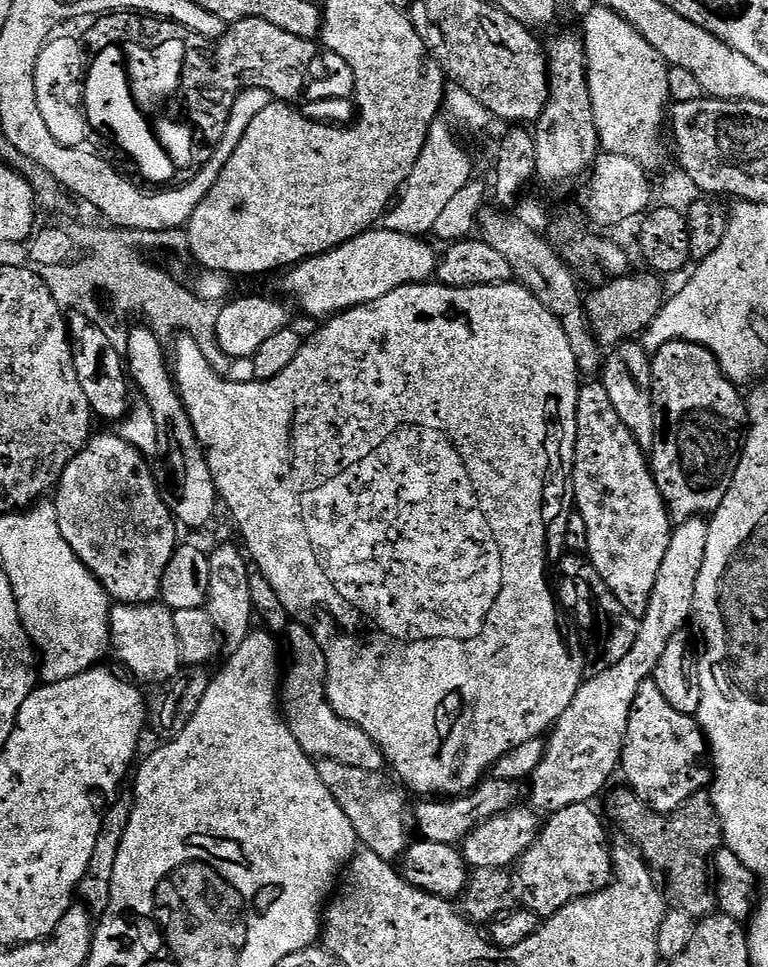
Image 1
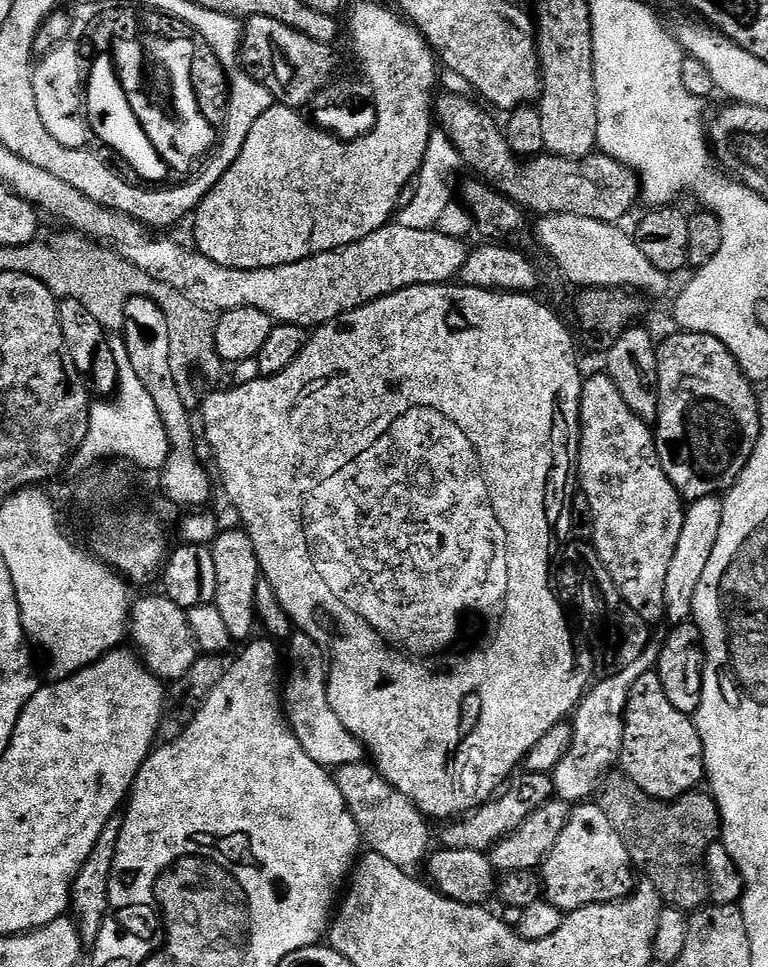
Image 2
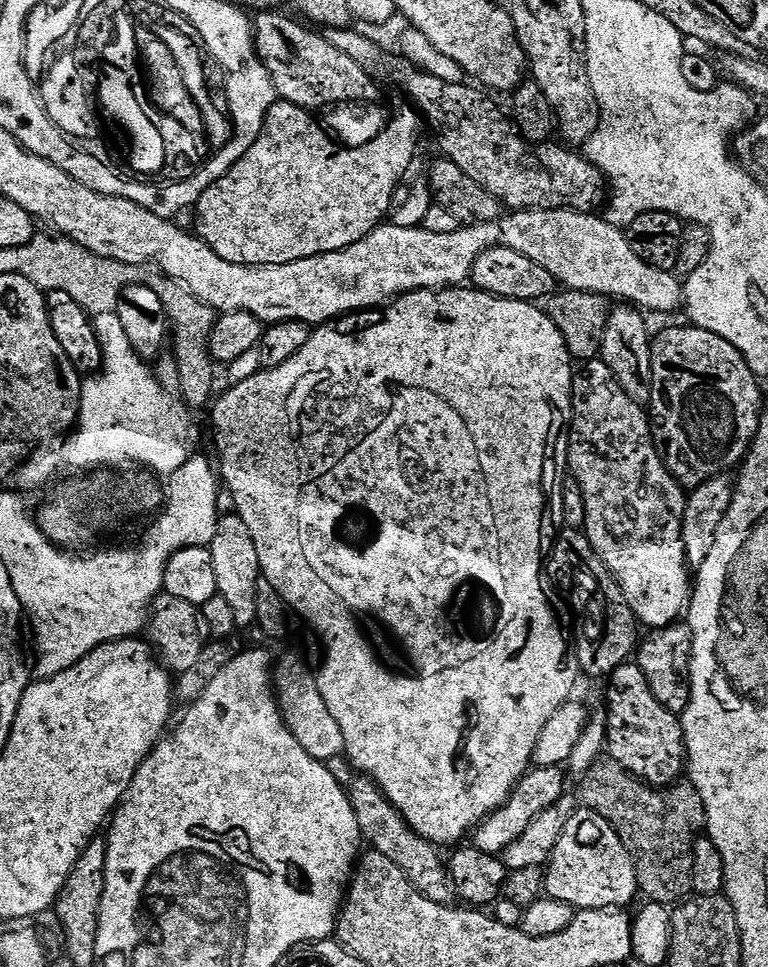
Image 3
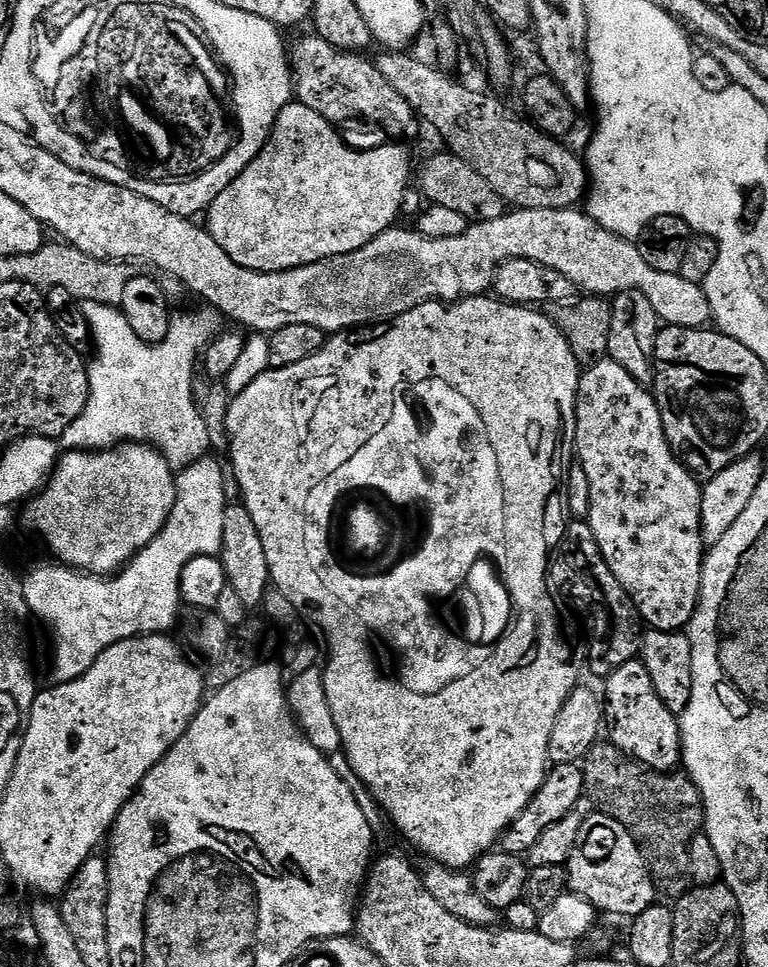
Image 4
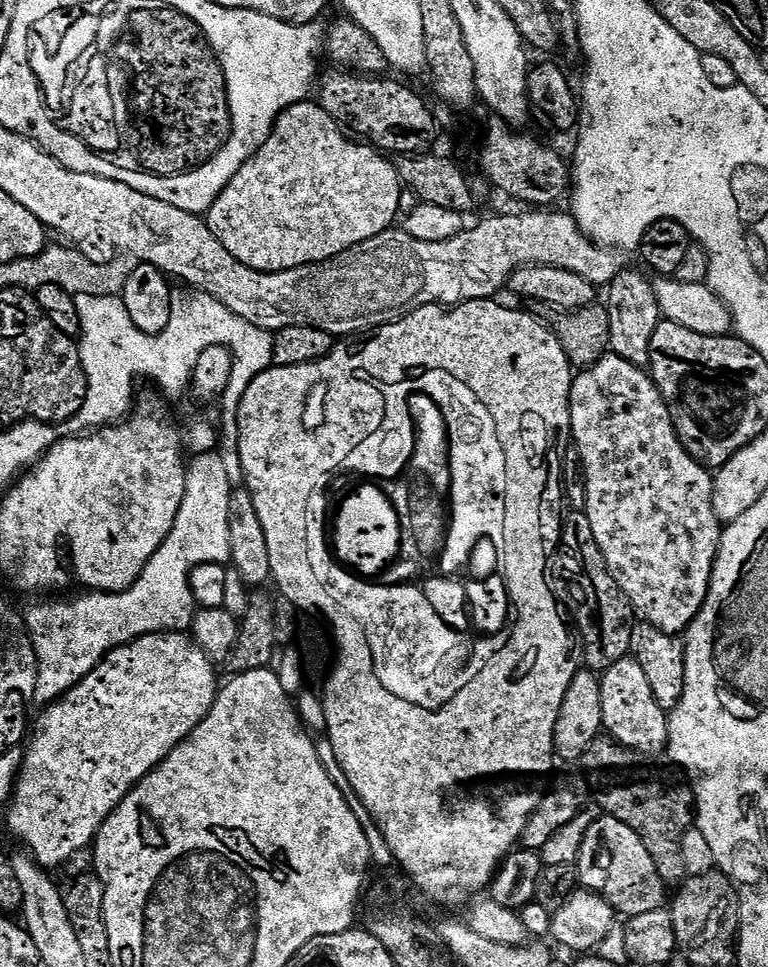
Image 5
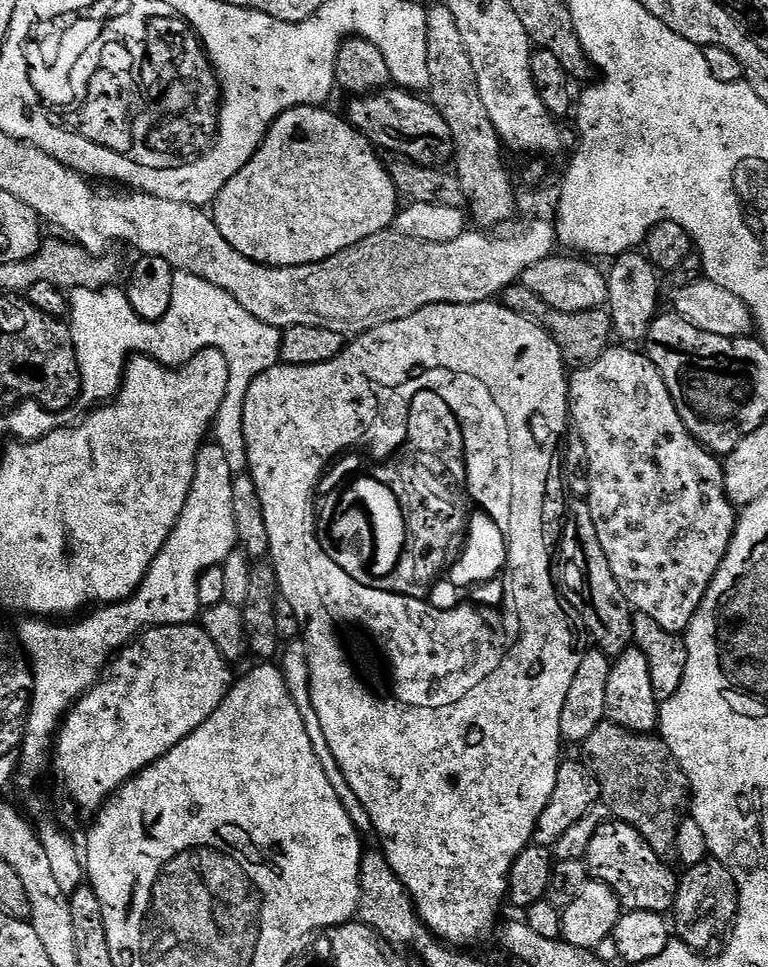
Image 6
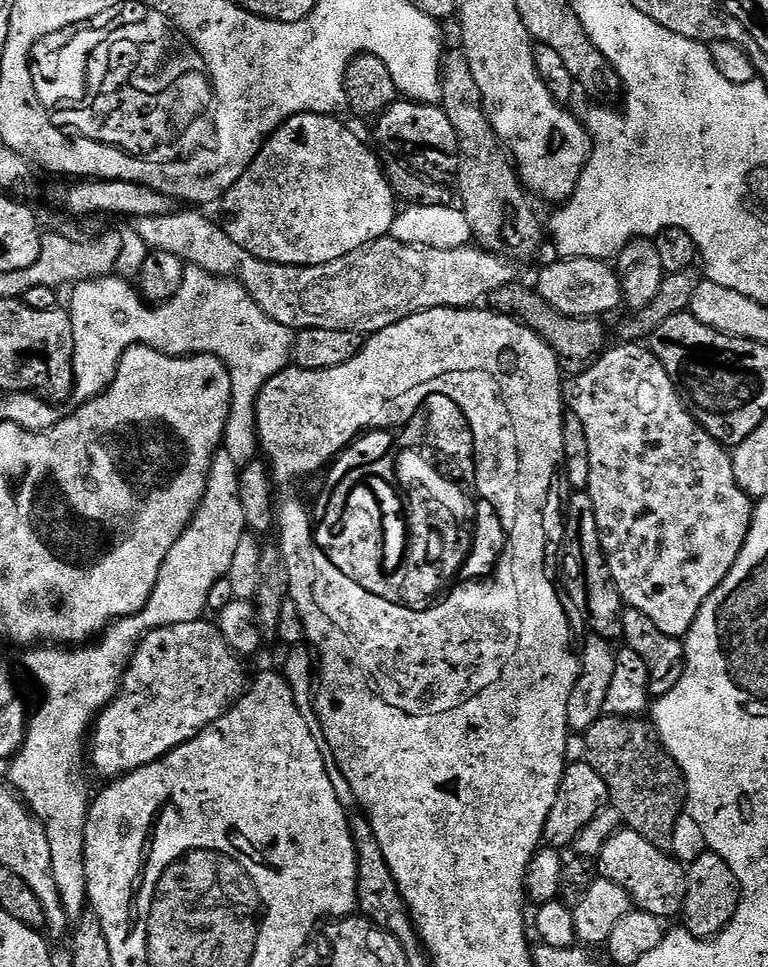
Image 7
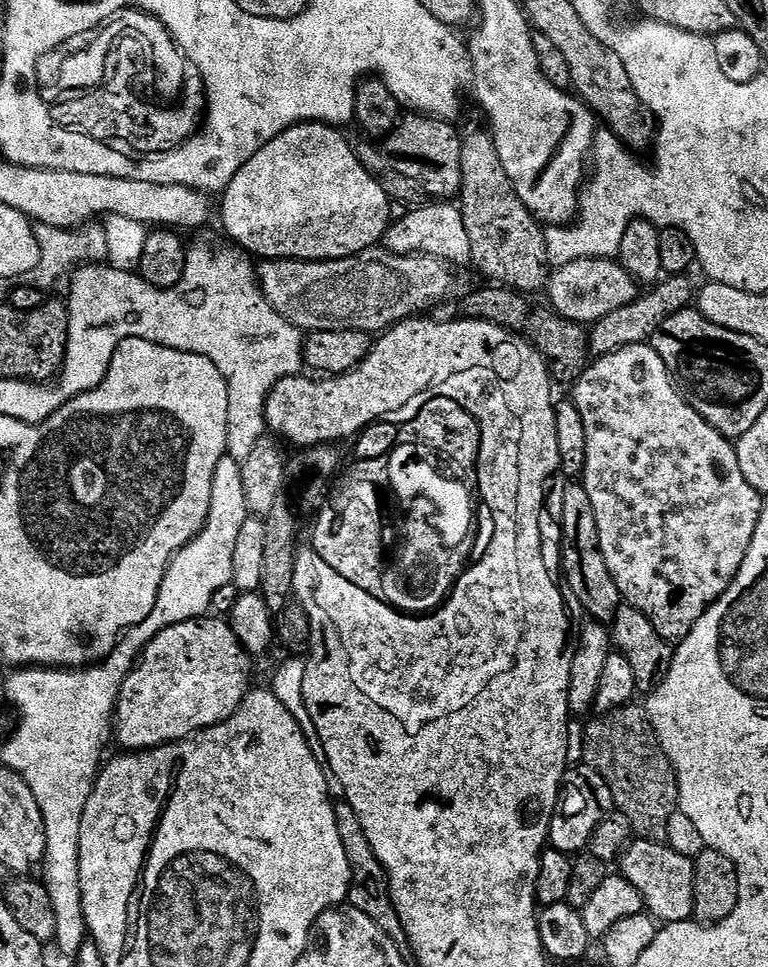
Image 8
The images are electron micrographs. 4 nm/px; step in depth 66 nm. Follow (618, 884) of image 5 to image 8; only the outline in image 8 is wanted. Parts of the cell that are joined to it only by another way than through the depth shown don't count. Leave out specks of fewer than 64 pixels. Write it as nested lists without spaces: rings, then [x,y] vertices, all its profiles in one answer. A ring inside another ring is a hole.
[[[636,838],[624,849],[619,864],[619,875],[626,877],[630,886],[642,894],[647,915],[653,920],[673,924],[693,919],[696,865],[692,858],[676,853],[667,843],[655,844],[652,840]]]

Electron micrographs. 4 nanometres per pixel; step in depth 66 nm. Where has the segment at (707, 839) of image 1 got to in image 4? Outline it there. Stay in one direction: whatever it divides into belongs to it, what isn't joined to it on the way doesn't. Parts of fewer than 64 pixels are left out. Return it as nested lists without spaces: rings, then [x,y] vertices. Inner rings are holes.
[[[598,742],[584,755],[584,790],[587,799],[591,800],[595,811],[605,812],[622,826],[626,826],[629,834],[636,839],[637,846],[648,859],[648,868],[652,871],[652,880],[661,893],[669,892],[672,898],[679,897],[682,892],[680,883],[693,871],[690,866],[690,845],[694,836],[704,826],[704,803],[700,797],[698,786],[679,771],[654,772],[645,764],[631,760],[622,750],[618,750],[611,742]]]

